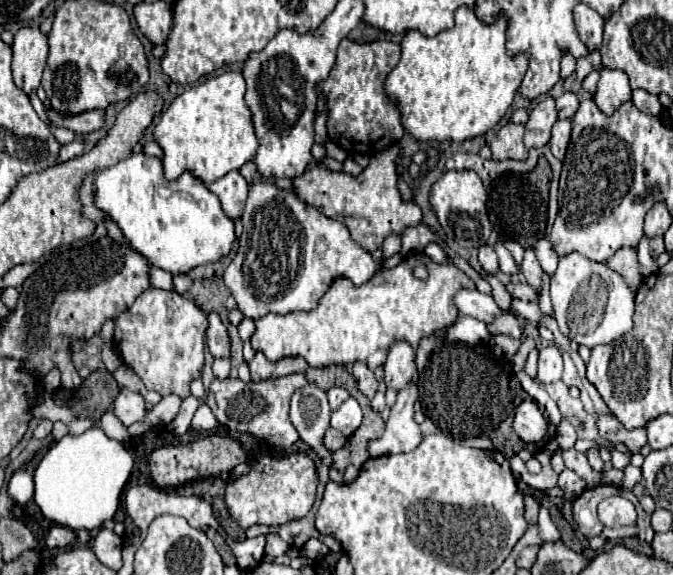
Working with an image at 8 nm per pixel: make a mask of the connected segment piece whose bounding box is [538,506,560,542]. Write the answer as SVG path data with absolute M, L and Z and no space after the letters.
M544 506L540 508L538 526L540 526L540 536L542 536L542 540L546 540L546 542L554 542L554 540L560 538L560 532L558 532L558 528L554 526L554 522L550 520L550 514L548 514L548 510L546 510Z

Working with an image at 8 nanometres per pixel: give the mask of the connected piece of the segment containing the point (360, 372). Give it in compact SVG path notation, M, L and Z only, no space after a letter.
M354 362L352 374L356 378L356 384L358 384L360 392L372 400L376 390L378 390L378 380L374 378L374 372L364 362Z

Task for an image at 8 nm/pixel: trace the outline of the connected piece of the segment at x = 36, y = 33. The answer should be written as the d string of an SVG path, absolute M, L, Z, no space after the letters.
M22 28L14 36L12 44L12 76L14 84L30 98L36 94L46 66L48 42L38 28Z

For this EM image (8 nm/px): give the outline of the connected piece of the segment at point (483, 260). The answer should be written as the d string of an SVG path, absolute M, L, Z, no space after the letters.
M484 244L480 250L478 250L478 260L482 264L482 268L488 272L488 274L494 274L498 270L498 256L494 252L492 246Z

